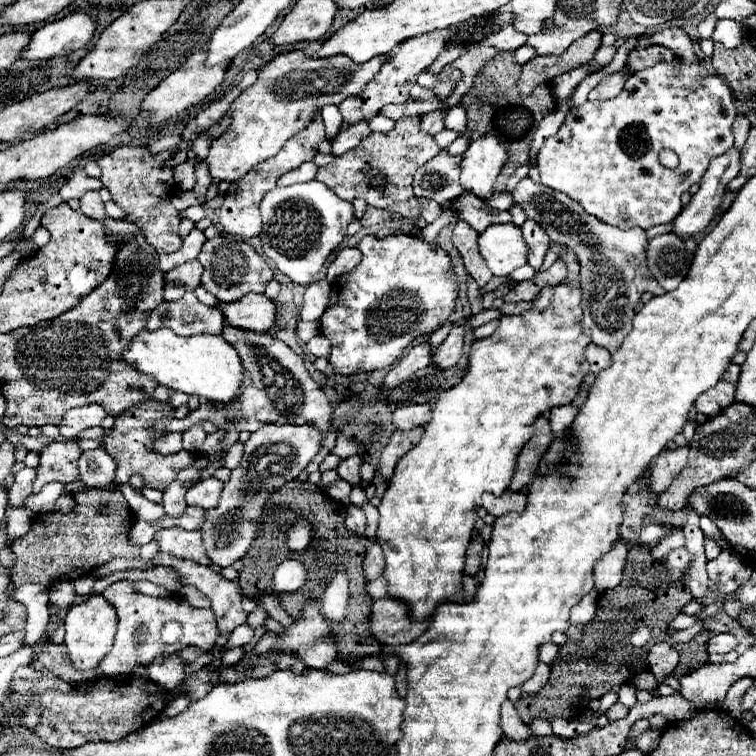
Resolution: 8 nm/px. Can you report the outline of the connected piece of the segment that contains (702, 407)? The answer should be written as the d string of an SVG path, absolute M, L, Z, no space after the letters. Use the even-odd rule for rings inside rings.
M731 363L727 367L727 371L723 373L723 377L719 379L719 383L695 401L697 411L713 417L713 415L721 413L725 407L729 407L735 401L737 379L739 379L739 365Z

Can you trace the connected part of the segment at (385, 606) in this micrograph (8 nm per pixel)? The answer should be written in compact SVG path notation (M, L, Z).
M389 597L371 605L369 623L371 633L381 645L405 645L417 639L429 627L429 621L413 623L409 619L407 607L401 601L393 601Z

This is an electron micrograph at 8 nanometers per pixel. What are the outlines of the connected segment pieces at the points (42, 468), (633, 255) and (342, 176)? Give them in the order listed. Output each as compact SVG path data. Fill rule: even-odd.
M53 441L41 451L41 461L37 467L37 479L33 483L33 493L51 483L71 483L79 475L77 461L81 457L81 449L75 441Z
M529 177L521 179L513 189L513 201L523 205L527 217L535 219L555 243L569 247L581 265L581 309L583 321L581 329L599 347L615 353L623 339L631 331L635 303L643 293L665 293L657 279L647 269L647 247L649 239L643 229L619 229L611 227L597 217L591 217L583 205L571 201L571 197L533 183Z
M403 117L397 121L397 127L389 133L371 133L361 141L359 147L335 157L329 165L317 169L317 181L327 185L337 197L345 201L365 199L375 207L389 207L393 203L411 199L413 193L413 173L417 167L427 163L442 151L431 135L419 131L421 117Z

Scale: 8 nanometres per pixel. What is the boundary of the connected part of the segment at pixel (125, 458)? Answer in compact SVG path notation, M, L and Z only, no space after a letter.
M119 415L115 419L115 425L111 427L109 435L105 437L105 451L115 457L117 469L115 469L115 481L119 481L119 485L129 483L129 479L133 475L141 475L145 485L151 489L167 489L167 485L171 485L171 481L175 481L175 477L179 475L181 469L187 469L187 465L193 465L197 461L197 455L191 451L181 449L179 453L173 455L161 455L155 451L155 441L165 437L167 433L163 431L163 427L153 427L151 423L147 423L141 417L135 415Z

